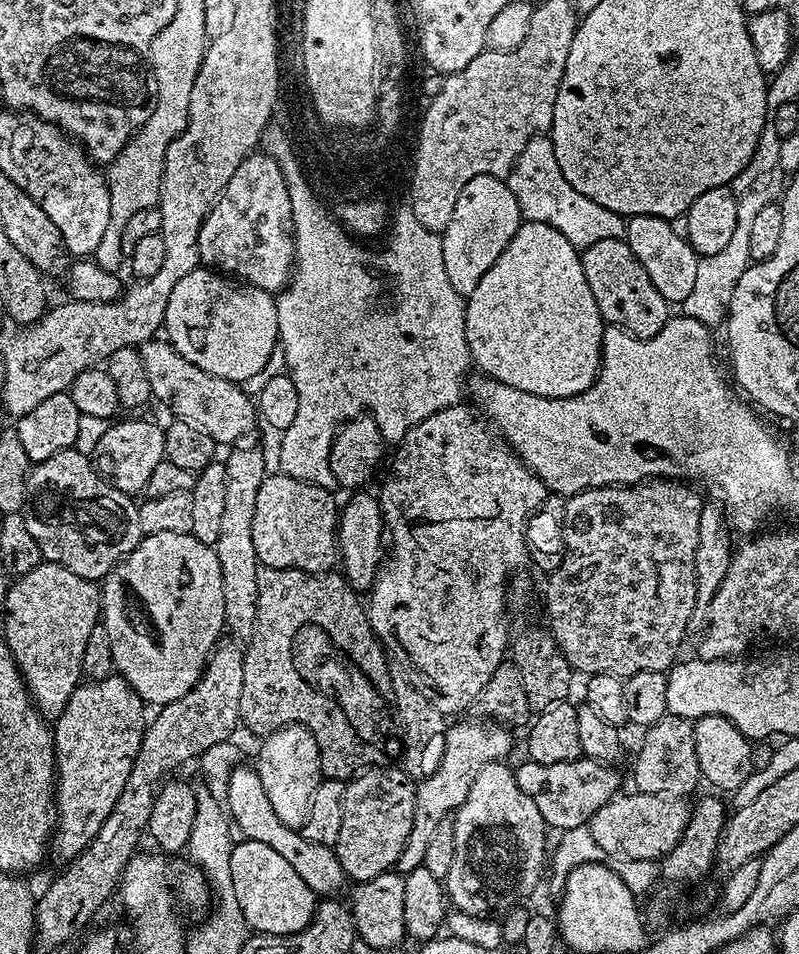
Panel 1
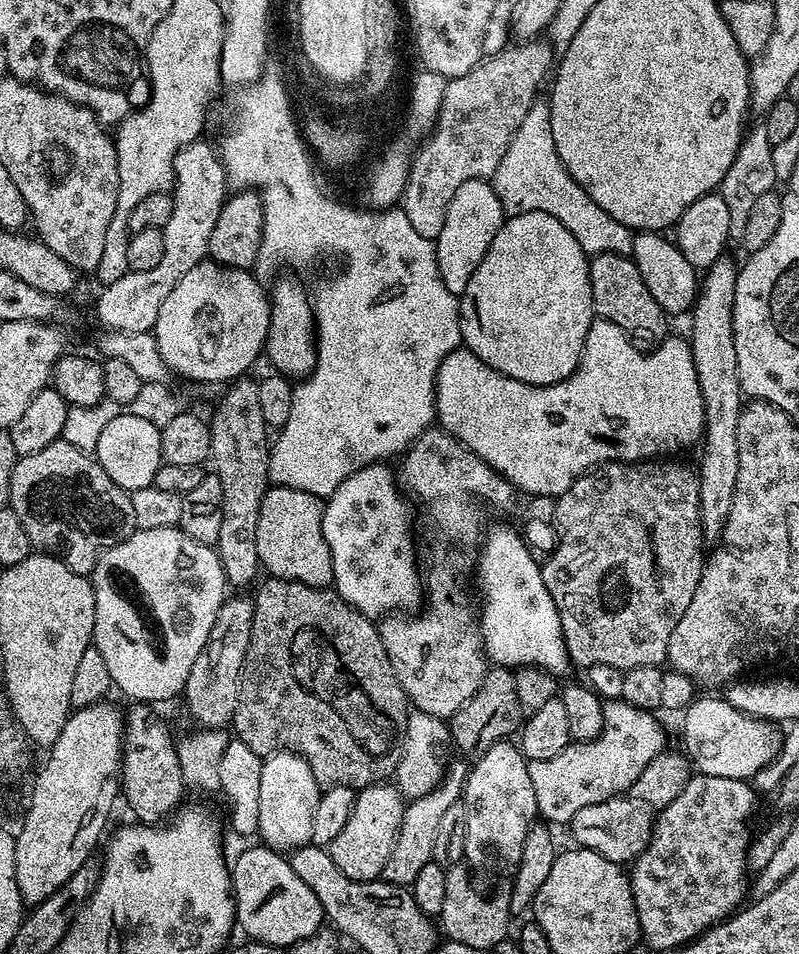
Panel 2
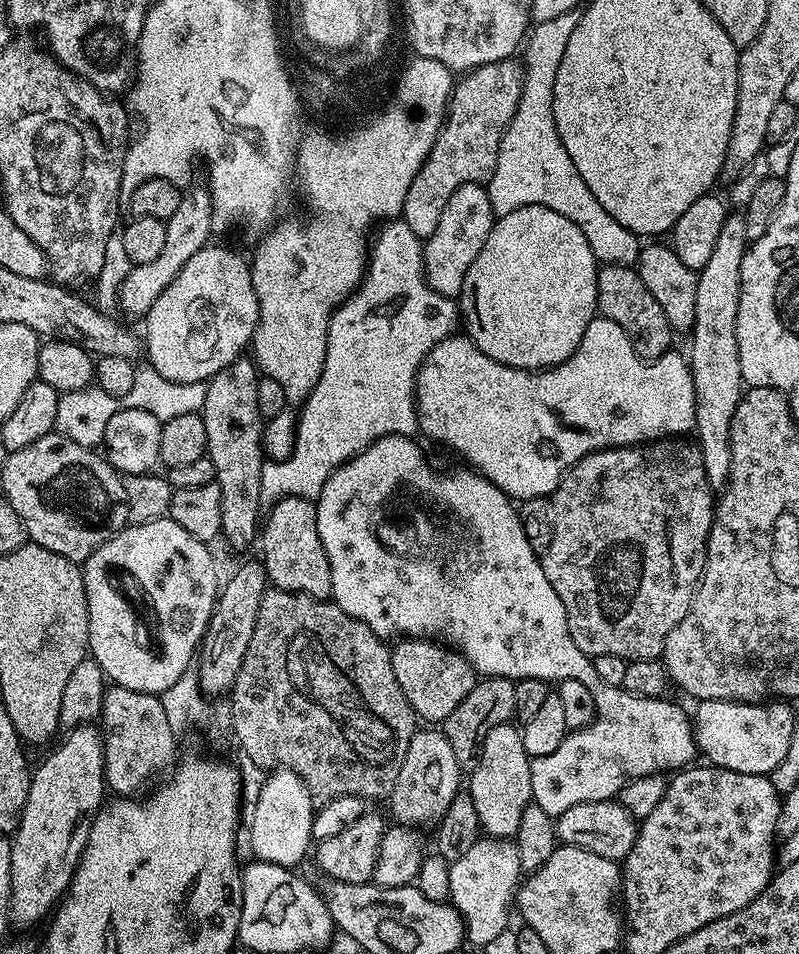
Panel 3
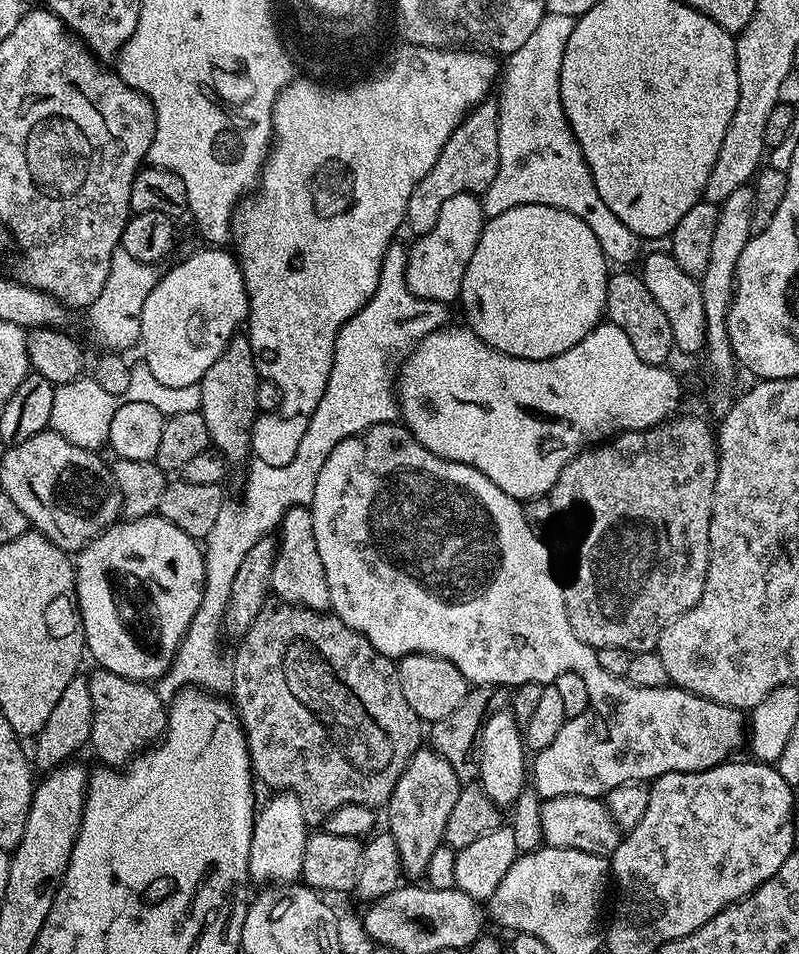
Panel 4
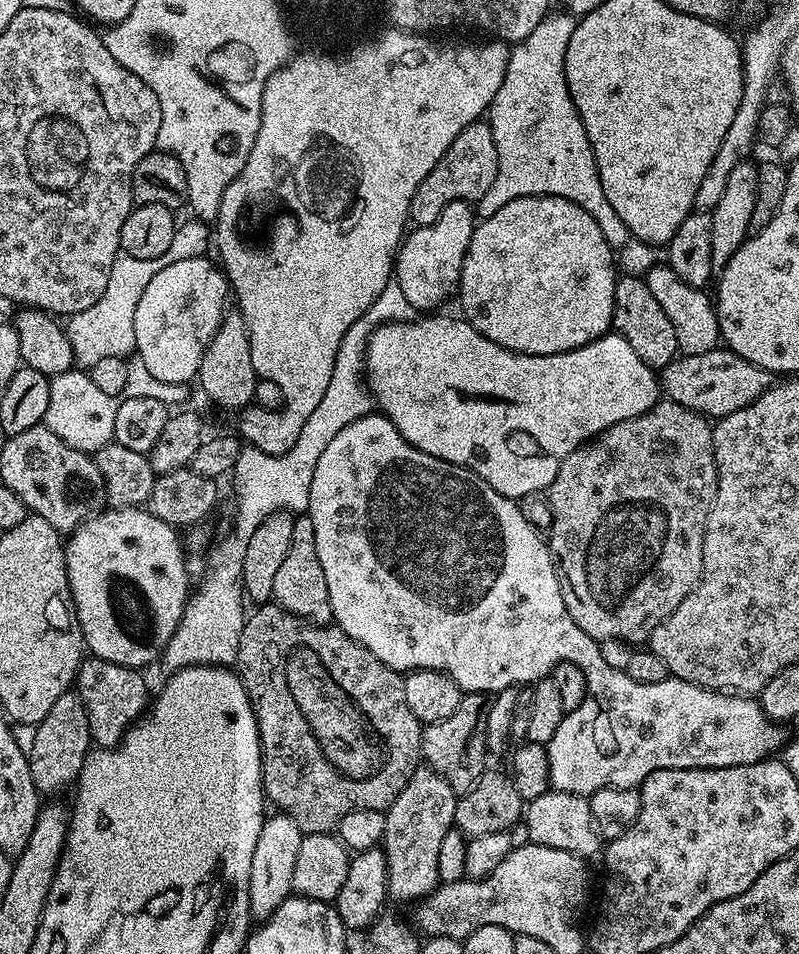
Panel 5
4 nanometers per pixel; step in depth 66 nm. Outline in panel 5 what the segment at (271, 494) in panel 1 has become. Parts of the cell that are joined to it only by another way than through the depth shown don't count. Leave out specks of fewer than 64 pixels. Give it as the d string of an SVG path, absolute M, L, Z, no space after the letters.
M307 514L297 515L294 519L294 532L290 534L290 550L286 559L274 574L272 600L312 626L328 626L333 623L330 606L330 590L326 590L326 574L322 562L318 562L318 546L314 542L314 522Z

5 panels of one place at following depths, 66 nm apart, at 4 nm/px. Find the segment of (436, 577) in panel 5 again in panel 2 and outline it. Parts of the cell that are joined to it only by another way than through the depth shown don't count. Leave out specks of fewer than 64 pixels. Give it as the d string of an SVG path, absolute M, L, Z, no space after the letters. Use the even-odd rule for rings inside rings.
M384 462L367 464L350 474L334 490L334 494L324 500L322 514L322 538L326 538L326 546L330 546L330 558L334 566L334 591L346 603L354 606L357 612L369 618L415 609L419 596L420 599L422 596L422 580L418 572L416 576L418 556L416 560L416 548L412 545L412 516L408 513L409 501L398 487L397 473L393 469L391 472L387 466ZM504 524L490 528L478 548L480 588L484 591L484 605L479 605L478 619L487 659L501 668L541 668L557 678L563 677L563 672L570 668L570 661L560 625L560 612L554 606L554 598L550 598L550 590L546 590L546 582L542 582L541 565L530 554L523 535L517 529L515 532ZM625 700L607 701L604 705L604 729L598 739L570 743L566 750L562 750L562 754L554 754L554 758L529 760L528 773L530 783L534 786L537 813L549 825L567 825L574 818L574 814L578 814L578 810L583 810L585 806L594 806L594 802L627 793L638 774L642 774L642 770L646 770L646 766L650 766L650 762L660 752L665 751L664 728L654 717L652 712L630 706Z

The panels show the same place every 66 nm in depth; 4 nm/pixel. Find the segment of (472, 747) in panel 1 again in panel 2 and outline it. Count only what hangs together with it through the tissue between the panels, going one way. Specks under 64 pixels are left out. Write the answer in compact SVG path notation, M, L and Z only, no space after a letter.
M456 762L449 763L446 775L441 780L440 785L430 794L422 798L411 801L404 809L404 817L400 823L400 829L396 835L394 848L390 850L390 856L386 858L383 879L390 884L410 886L414 878L418 878L422 866L433 863L434 837L438 835L438 822L442 819L442 814L450 810L463 797L464 782L468 779L469 769L463 768Z

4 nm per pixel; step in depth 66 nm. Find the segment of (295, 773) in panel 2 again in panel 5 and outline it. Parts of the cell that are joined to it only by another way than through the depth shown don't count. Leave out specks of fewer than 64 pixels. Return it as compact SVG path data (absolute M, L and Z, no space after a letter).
M283 814L269 815L262 826L262 834L258 834L258 846L254 846L254 858L250 858L250 890L248 891L248 911L251 919L263 922L272 917L282 906L282 902L293 895L294 865L298 859L298 846L302 835L300 828L289 816Z

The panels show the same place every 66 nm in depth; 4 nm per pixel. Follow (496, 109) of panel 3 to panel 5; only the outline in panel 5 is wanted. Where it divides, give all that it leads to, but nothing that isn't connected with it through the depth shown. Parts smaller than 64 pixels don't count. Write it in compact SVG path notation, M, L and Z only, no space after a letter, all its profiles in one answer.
M483 119L475 120L454 142L450 142L450 150L442 154L438 166L422 178L418 190L414 190L414 198L408 211L411 223L419 226L434 222L450 206L450 202L479 202L482 194L490 190L494 183L494 174L498 174L498 150L494 146L492 128Z

